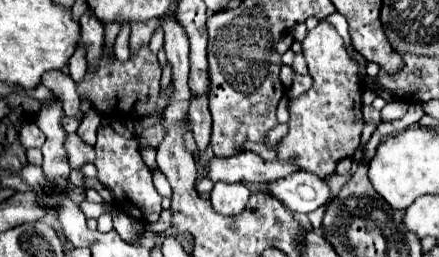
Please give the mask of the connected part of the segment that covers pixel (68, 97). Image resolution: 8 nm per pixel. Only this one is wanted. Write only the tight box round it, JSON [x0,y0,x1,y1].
[42,72,84,120]

